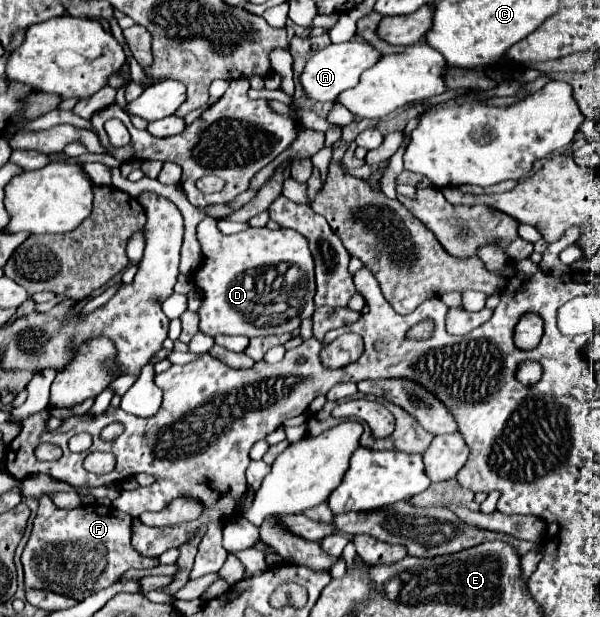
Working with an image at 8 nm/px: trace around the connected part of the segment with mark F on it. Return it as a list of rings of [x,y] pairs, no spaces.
[[[40,497],[40,507],[34,519],[32,535],[22,553],[22,565],[26,573],[28,589],[46,589],[60,595],[68,595],[76,601],[90,597],[92,593],[116,583],[128,569],[150,569],[160,565],[158,559],[142,557],[130,543],[132,535],[132,517],[106,505],[84,505],[78,509],[58,509],[48,497]]]

